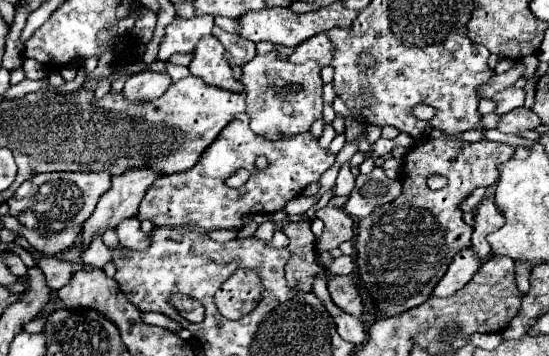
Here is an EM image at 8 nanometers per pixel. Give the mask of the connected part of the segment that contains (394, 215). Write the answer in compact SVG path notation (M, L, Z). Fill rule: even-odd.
M426 139L426 141L416 141L406 151L400 167L400 179L402 179L400 197L396 197L396 201L388 205L376 207L372 215L360 219L358 235L356 235L358 273L362 277L364 287L376 299L378 311L382 313L380 317L392 317L404 313L412 307L422 305L428 299L434 285L446 273L452 257L462 249L470 247L472 227L464 223L460 203L464 201L464 197L468 197L468 193L472 193L472 189L494 185L498 181L498 165L512 159L512 155L514 149L510 145L484 141L484 139L478 143L466 143L460 139L440 139L440 141ZM430 175L442 175L448 181L448 185L438 191L432 191L426 185L426 177Z

